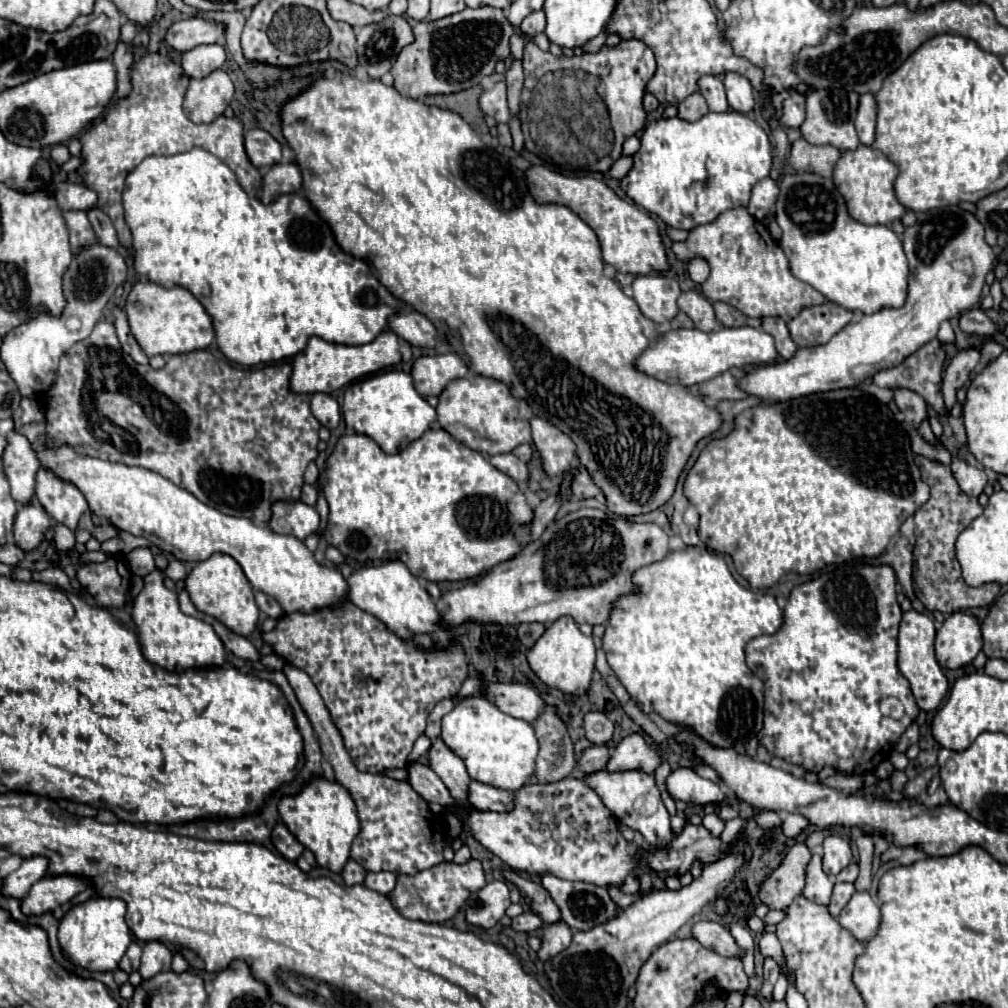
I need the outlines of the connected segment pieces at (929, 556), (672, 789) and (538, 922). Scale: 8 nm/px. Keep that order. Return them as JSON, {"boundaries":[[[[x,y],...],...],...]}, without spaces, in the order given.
{"boundaries":[[[[916,455],[916,465],[922,471],[922,479],[930,487],[930,499],[916,511],[914,515],[914,593],[924,603],[928,611],[940,611],[944,615],[952,615],[954,611],[974,609],[974,607],[988,607],[998,595],[1000,585],[998,583],[984,583],[980,587],[970,587],[962,579],[960,563],[956,559],[956,539],[958,535],[984,511],[976,497],[970,497],[962,493],[956,479],[944,477],[938,481],[938,473],[950,473],[948,465],[942,465],[940,461],[932,461],[928,457]]],[[[690,767],[674,769],[666,777],[666,791],[670,793],[672,799],[684,801],[684,803],[694,803],[694,805],[724,801],[722,789],[716,783],[712,783],[708,779],[702,779]]],[[[524,911],[522,915],[514,917],[512,919],[512,929],[514,931],[524,931],[524,933],[530,933],[530,931],[536,931],[544,925],[544,921],[534,913],[534,911]]]]}

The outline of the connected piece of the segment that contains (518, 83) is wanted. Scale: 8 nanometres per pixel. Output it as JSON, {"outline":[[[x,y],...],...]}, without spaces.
{"outline":[[[514,59],[506,71],[506,85],[508,85],[508,105],[510,113],[518,113],[520,107],[520,91],[524,85],[524,73],[522,73],[522,61]]]}

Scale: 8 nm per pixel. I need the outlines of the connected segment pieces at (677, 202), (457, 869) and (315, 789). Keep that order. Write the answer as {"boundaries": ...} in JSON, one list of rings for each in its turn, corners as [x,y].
{"boundaries":[[[[738,111],[708,113],[688,123],[678,117],[648,123],[642,133],[642,147],[634,155],[634,167],[622,179],[622,189],[648,213],[658,215],[676,229],[694,229],[698,203],[704,197],[728,199],[732,207],[746,207],[752,187],[770,175],[772,143],[768,133],[750,117]]],[[[470,859],[462,865],[454,861],[442,861],[436,867],[430,867],[426,871],[420,871],[416,875],[398,875],[398,883],[394,891],[388,893],[390,903],[404,915],[406,919],[426,921],[426,923],[444,923],[456,915],[456,911],[462,907],[462,903],[468,899],[470,893],[480,891],[484,887],[486,877],[482,863],[478,859]]],[[[314,777],[296,795],[282,797],[278,803],[278,813],[282,823],[294,833],[294,837],[316,855],[320,867],[340,873],[350,857],[350,847],[360,831],[360,821],[356,817],[356,805],[350,793],[338,783],[324,777]]]]}

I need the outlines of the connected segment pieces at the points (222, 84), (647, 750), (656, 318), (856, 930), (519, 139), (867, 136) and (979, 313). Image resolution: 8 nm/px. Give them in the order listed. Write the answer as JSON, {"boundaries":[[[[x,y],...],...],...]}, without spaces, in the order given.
{"boundaries":[[[[218,69],[202,79],[192,79],[184,109],[194,123],[210,123],[230,105],[234,95],[234,85],[226,71]]],[[[632,733],[624,737],[610,761],[608,761],[608,771],[628,771],[628,769],[644,769],[646,773],[654,773],[654,769],[664,761],[664,751],[662,749],[652,749],[646,739],[638,733]]],[[[638,275],[632,281],[632,291],[642,315],[654,323],[664,325],[678,315],[676,299],[680,297],[680,287],[672,277]]],[[[869,892],[854,893],[848,905],[840,911],[838,923],[846,927],[858,941],[868,941],[880,925],[880,909]]],[[[512,116],[508,122],[508,126],[513,138],[513,148],[518,153],[521,153],[524,149],[524,136],[521,130],[520,119]]],[[[872,93],[860,95],[860,107],[856,117],[856,131],[860,137],[860,143],[872,145],[874,143],[874,131],[876,131],[876,101]]],[[[970,309],[960,315],[960,329],[964,333],[978,333],[990,337],[996,331],[996,325],[988,319],[982,309]]]]}

